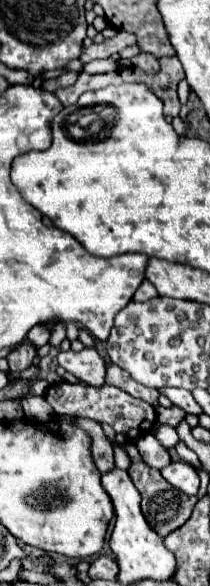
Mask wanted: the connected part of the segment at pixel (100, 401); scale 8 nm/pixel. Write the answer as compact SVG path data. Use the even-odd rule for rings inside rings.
M60 381L60 383L54 383L46 389L46 401L52 405L54 413L58 413L58 415L88 417L98 423L108 423L116 433L124 433L116 434L115 440L119 444L127 442L126 435L136 439L136 437L142 437L144 431L150 433L156 423L156 409L152 405L148 405L146 401L140 401L140 399L136 399L112 385L104 385L102 389L96 389L90 385L80 385L80 383L72 385L72 383Z

